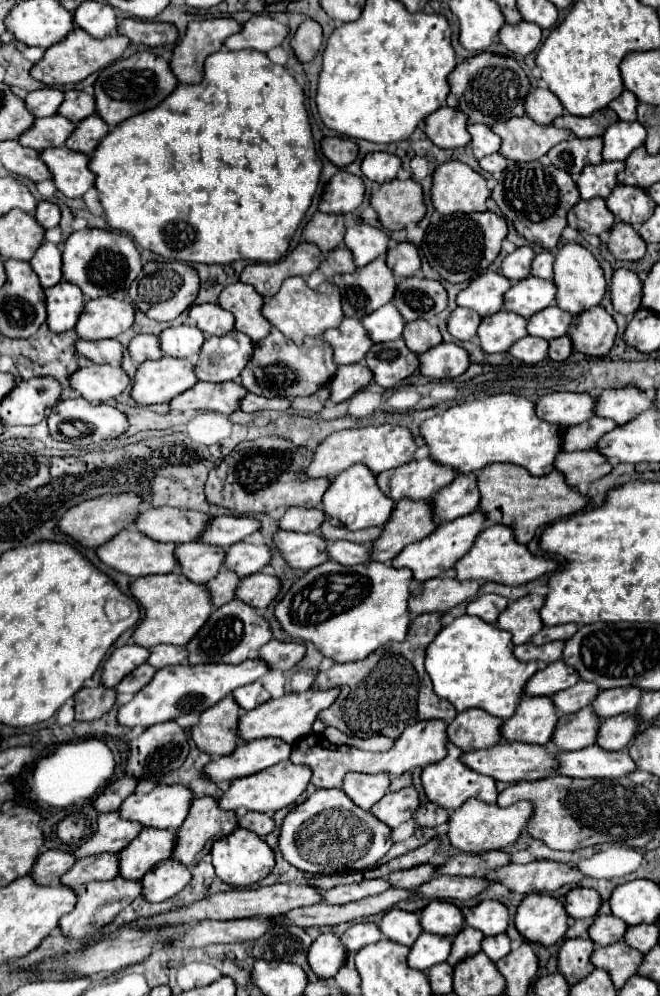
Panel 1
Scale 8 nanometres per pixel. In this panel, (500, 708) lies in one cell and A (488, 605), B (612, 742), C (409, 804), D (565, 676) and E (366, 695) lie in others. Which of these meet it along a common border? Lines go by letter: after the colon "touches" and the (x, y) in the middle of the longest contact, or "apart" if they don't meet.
A: touches (481, 618)
B: apart
C: apart
D: touches (529, 679)
E: touches (430, 678)

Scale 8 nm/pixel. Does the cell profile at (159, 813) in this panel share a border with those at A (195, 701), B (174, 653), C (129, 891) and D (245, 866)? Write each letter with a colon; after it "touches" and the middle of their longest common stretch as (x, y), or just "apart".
A: apart
B: apart
C: apart
D: apart

